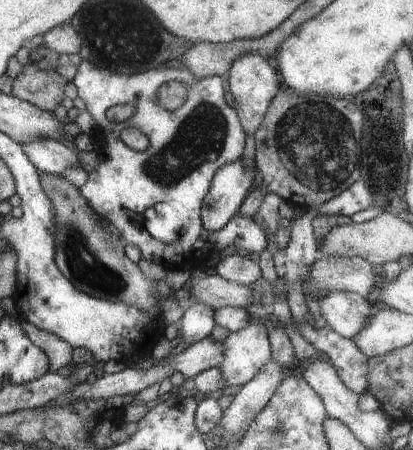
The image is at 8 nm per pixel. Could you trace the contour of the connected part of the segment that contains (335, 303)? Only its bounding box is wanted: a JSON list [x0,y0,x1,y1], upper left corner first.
[317,291,375,339]

